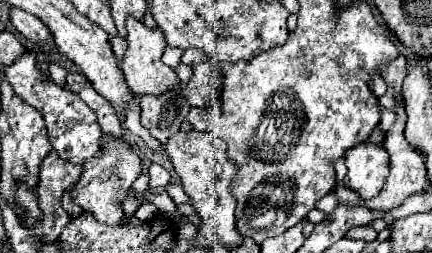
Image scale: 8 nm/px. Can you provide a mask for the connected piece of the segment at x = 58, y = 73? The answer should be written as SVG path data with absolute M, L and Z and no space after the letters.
M52 62L49 64L49 71L54 82L60 87L64 87L66 84L65 76L68 74L67 70L59 64Z

